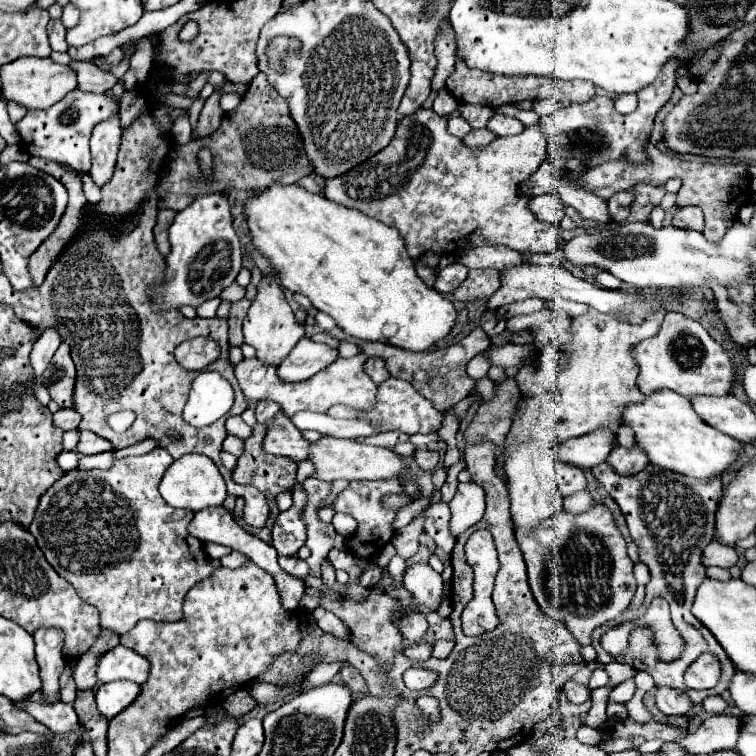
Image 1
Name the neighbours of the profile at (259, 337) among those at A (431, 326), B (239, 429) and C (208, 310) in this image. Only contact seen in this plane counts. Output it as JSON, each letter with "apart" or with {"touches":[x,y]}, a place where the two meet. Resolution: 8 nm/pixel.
{"A":{"touches":[279,283]},"B":"apart","C":"apart"}

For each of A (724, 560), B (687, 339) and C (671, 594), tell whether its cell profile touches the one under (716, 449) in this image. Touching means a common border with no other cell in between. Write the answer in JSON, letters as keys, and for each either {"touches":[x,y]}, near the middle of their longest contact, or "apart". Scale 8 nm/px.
{"A":"apart","B":{"touches":[669,389]},"C":{"touches":[683,474]}}

